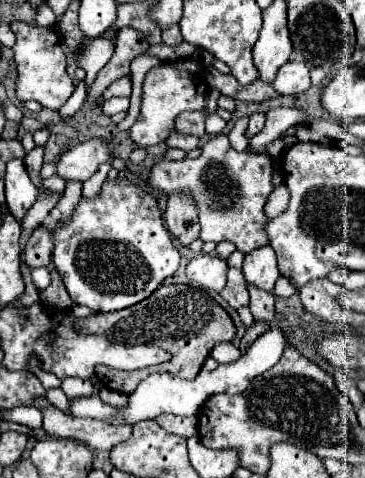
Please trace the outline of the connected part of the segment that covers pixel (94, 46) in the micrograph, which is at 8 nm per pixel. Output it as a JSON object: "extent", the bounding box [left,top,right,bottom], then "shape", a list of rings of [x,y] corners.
{"extent":[76,38,114,92],"shape":[[[94,38],[92,44],[86,44],[86,48],[78,54],[76,64],[86,70],[86,92],[90,90],[94,76],[106,66],[106,62],[112,58],[112,54],[114,54],[114,46],[106,38]]]}

